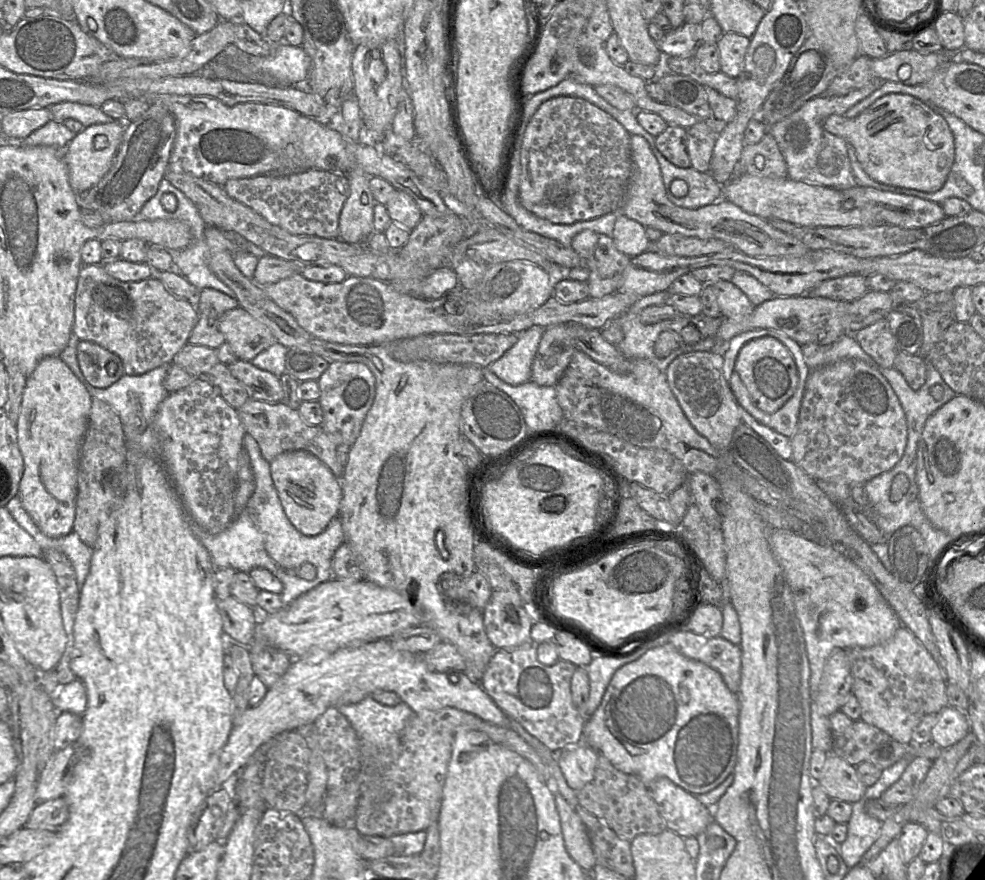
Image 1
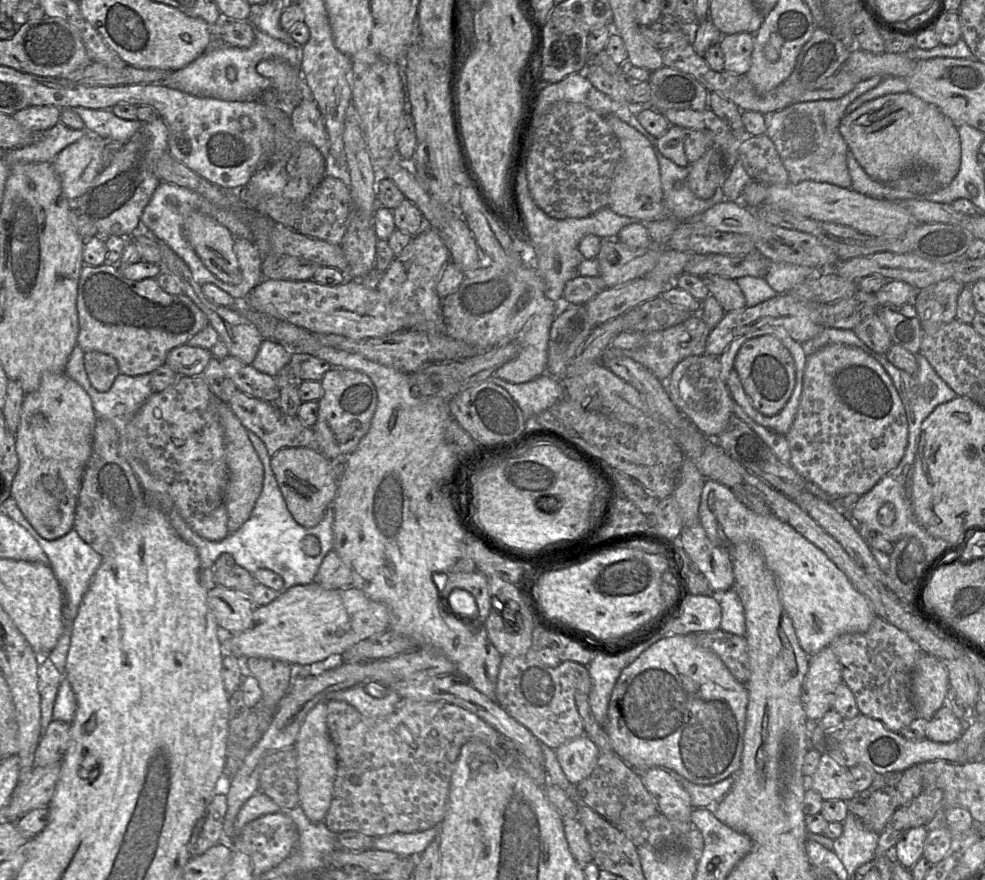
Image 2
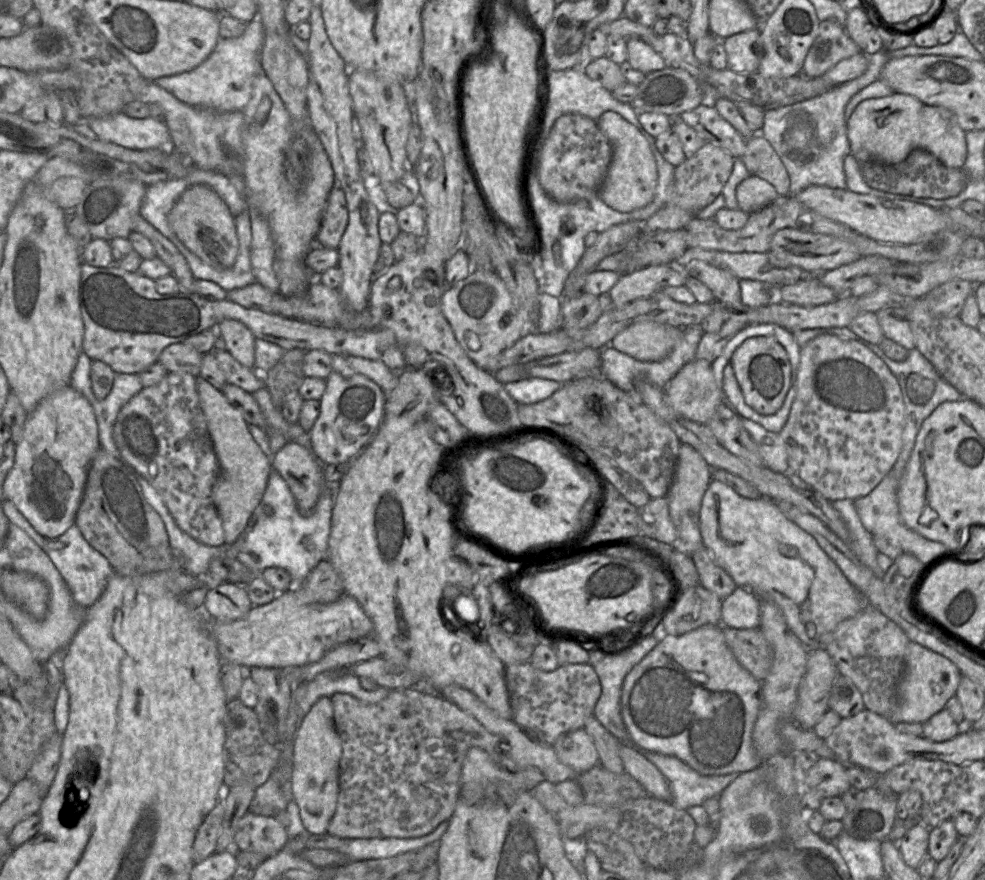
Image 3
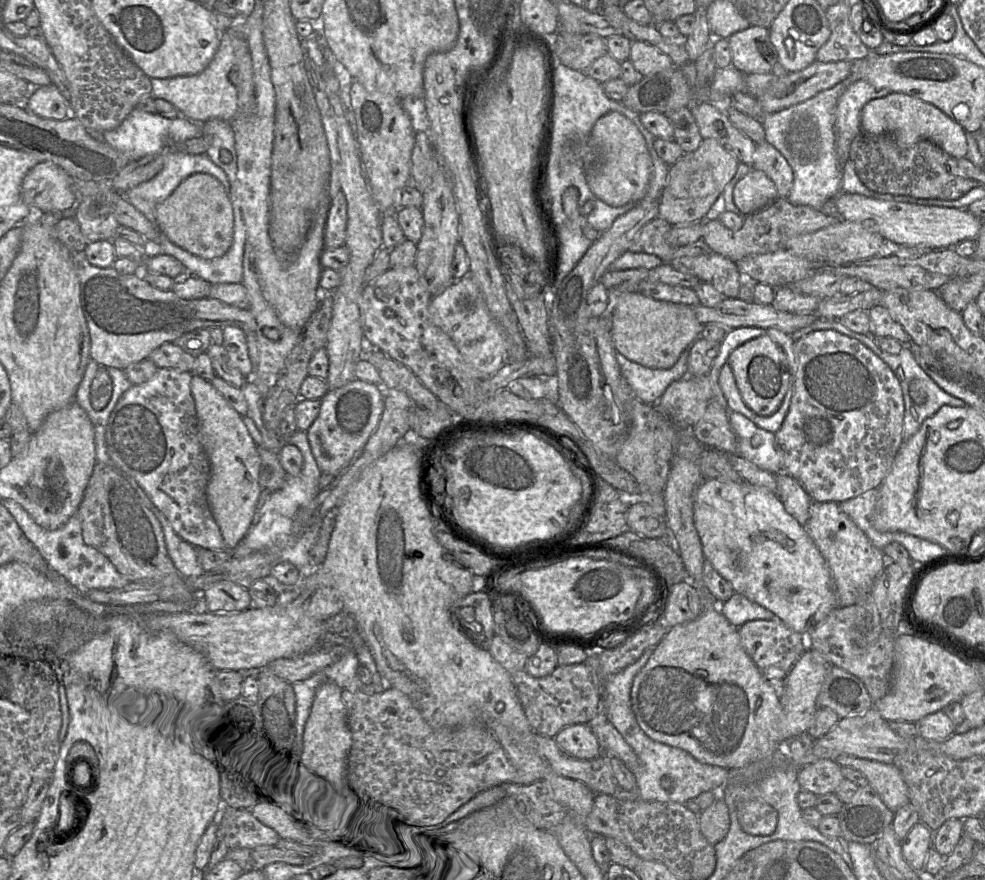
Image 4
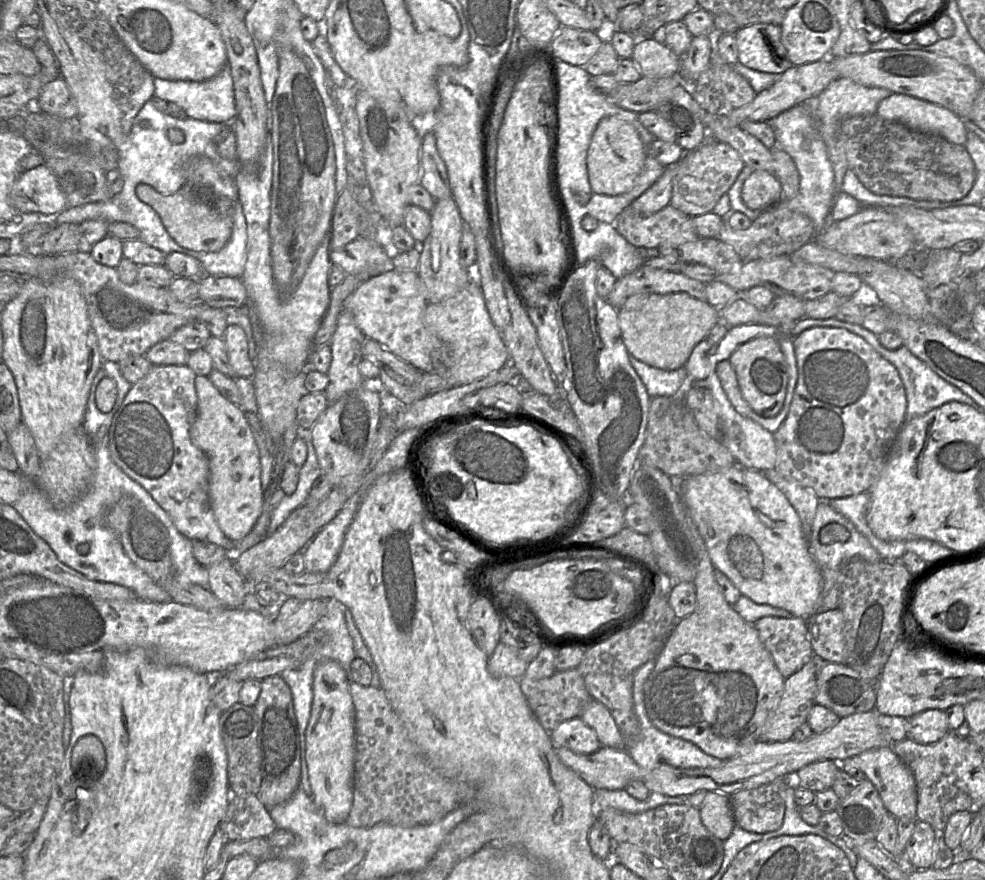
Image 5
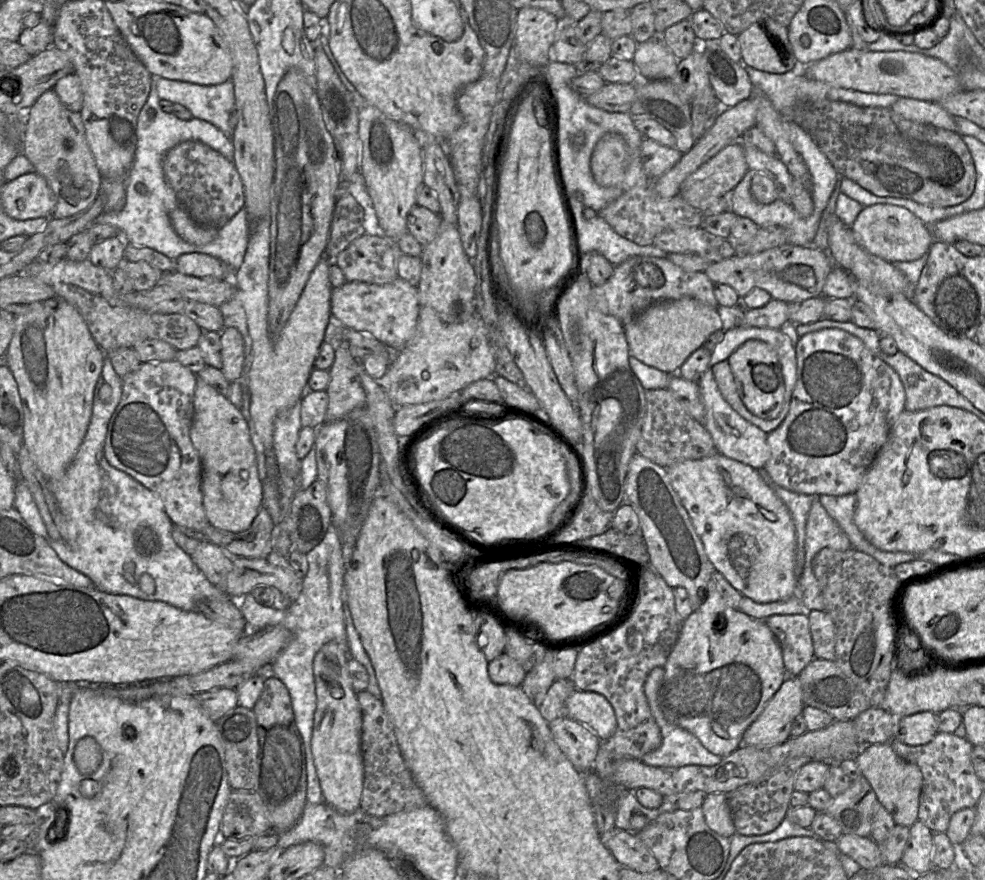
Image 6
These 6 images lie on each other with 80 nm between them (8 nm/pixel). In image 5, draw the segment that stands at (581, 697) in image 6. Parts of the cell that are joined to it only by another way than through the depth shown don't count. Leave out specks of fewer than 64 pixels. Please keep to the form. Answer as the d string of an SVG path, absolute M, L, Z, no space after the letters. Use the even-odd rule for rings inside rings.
M592 699L579 717L595 731L601 746L624 749L624 739L616 722L601 702Z

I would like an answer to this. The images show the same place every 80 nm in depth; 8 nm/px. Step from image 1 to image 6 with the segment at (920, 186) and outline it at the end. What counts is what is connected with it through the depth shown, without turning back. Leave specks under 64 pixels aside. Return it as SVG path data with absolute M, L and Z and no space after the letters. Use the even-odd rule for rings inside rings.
M900 97L890 108L907 120L956 132L954 117L939 103Z

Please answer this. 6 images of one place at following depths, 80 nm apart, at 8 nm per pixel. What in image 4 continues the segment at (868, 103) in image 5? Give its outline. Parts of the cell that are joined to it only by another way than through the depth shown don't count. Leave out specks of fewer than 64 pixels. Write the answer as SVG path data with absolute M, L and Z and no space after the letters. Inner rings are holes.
M866 80L852 83L840 96L837 103L835 137L836 153L842 167L849 158L853 139L862 132L860 120L863 107L872 99L889 95L887 88L877 88Z

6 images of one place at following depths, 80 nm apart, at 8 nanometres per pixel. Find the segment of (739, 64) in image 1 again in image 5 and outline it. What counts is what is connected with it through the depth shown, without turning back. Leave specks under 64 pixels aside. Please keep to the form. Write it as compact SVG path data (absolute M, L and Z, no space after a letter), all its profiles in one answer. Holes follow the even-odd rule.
M754 23L736 31L738 62L753 70L781 74L793 64L775 44L772 31L765 27Z

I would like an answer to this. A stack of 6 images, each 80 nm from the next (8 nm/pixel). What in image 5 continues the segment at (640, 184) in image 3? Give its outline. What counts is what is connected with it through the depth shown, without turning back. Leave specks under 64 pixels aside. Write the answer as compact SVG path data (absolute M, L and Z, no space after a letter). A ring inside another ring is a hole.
M615 116L603 118L597 125L587 152L587 172L594 193L620 195L628 192L641 173L646 147L636 129Z

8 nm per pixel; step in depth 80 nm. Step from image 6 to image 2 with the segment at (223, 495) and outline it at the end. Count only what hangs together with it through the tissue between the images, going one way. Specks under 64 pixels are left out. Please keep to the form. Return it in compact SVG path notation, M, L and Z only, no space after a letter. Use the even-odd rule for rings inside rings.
M213 397L213 402L214 412L224 433L225 453L229 470L229 481L225 490L225 504L228 512L228 532L234 533L251 516L262 491L264 470L261 460L249 439L247 429L229 404L217 397Z

